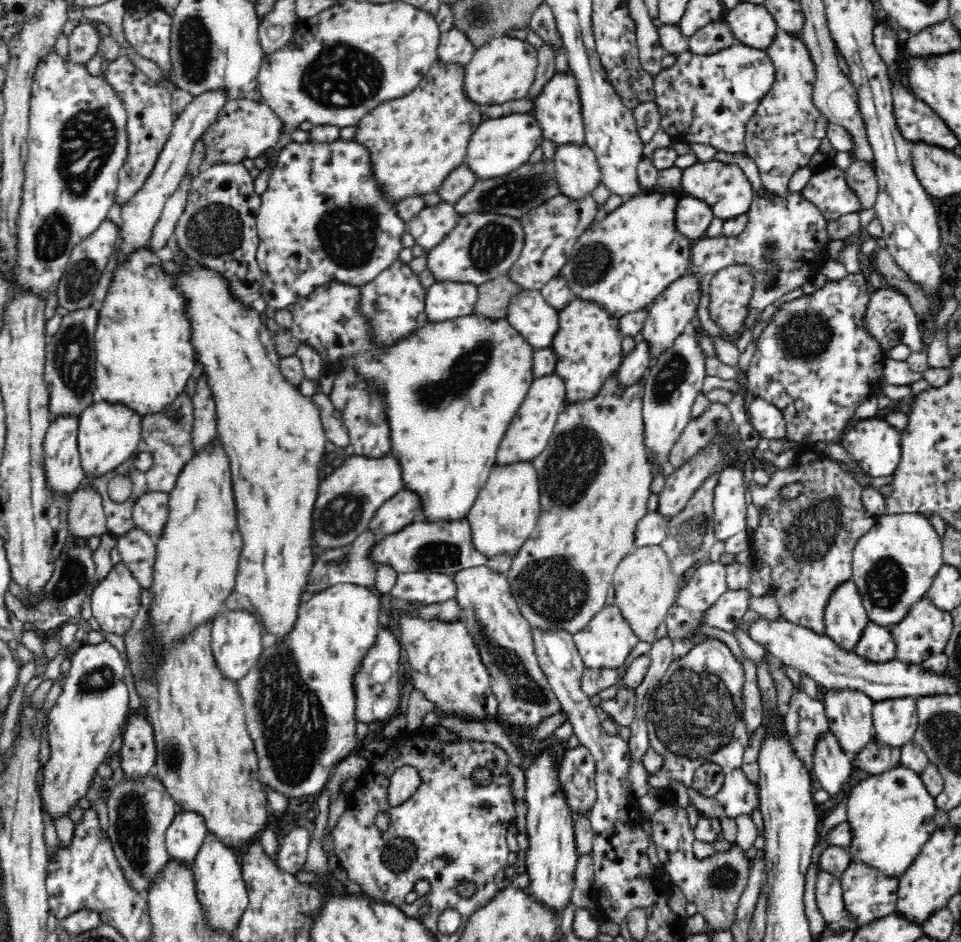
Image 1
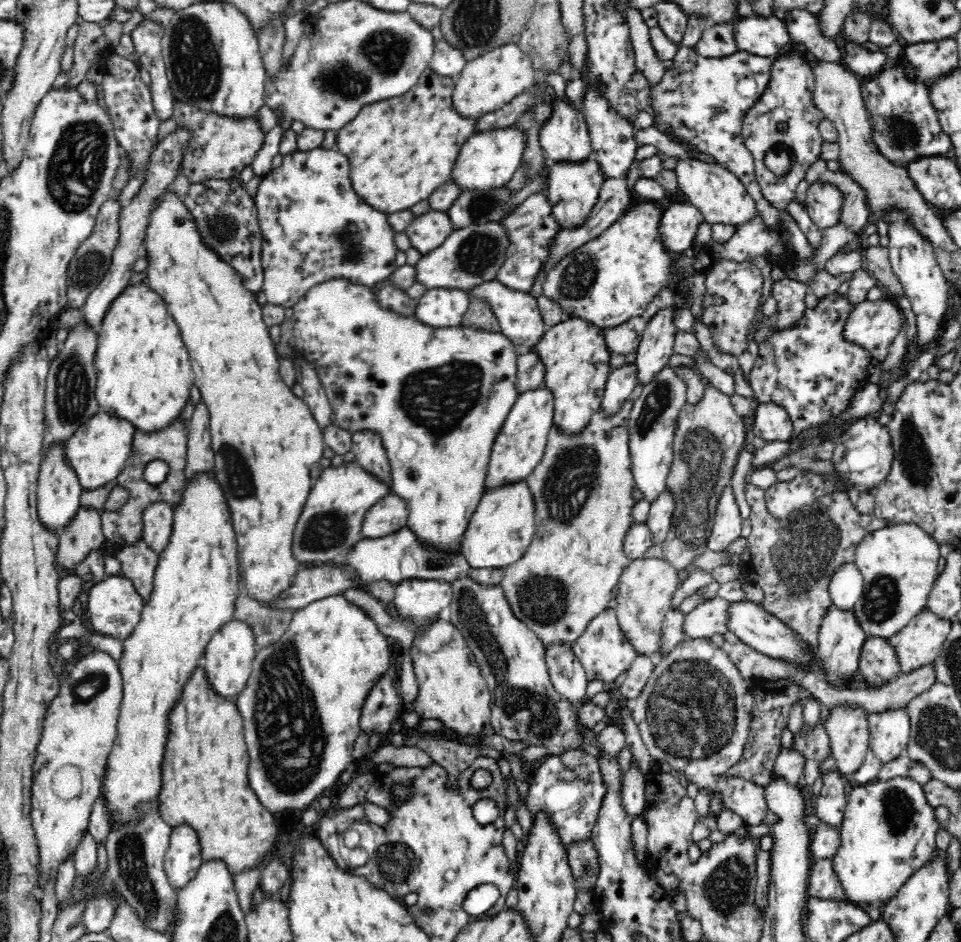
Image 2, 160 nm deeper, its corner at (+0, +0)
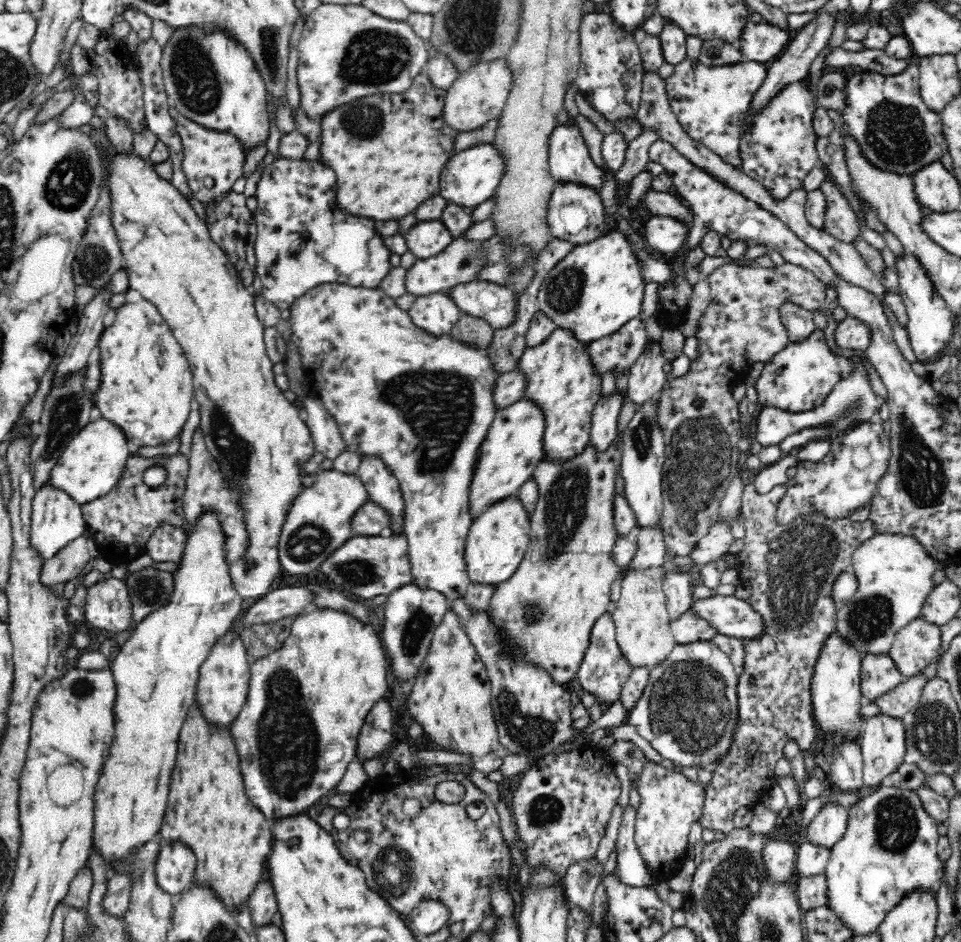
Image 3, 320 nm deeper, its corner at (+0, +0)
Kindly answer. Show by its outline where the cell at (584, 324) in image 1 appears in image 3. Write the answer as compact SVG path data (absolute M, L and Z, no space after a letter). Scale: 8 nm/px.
M557 326L546 340L534 346L527 345L517 366L528 375L524 397L534 399L544 409L546 454L543 457L567 459L582 454L589 444L595 404L602 397L602 377L594 365L589 342L578 338L570 327Z

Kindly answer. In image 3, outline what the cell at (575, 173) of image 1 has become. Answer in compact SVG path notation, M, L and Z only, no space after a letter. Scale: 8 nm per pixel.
M555 182L554 190L548 200L547 221L553 236L568 240L572 244L592 242L599 235L606 233L611 223L606 220L601 192L588 184L580 182Z

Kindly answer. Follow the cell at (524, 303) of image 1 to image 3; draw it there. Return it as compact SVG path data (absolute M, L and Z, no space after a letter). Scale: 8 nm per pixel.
M480 279L454 286L448 293L462 314L485 318L496 330L508 328L518 319L519 296L510 286Z

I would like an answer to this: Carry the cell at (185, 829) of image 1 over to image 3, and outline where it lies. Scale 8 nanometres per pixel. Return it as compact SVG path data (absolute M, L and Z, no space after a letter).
M180 840L166 842L156 862L156 879L162 890L176 896L194 883L198 859L192 847Z

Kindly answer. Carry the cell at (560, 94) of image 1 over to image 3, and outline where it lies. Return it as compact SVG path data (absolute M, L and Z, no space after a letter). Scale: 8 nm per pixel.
M574 121L551 130L548 152L549 170L556 182L580 182L601 191L605 172L591 159L580 127Z

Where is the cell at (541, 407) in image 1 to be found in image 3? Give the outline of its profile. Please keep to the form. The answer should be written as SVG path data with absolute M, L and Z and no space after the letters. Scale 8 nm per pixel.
M524 397L501 408L490 426L488 436L478 456L470 488L470 513L472 520L487 506L510 495L516 495L519 488L532 478L534 469L540 464L545 453L544 430L546 417L544 409L534 399Z

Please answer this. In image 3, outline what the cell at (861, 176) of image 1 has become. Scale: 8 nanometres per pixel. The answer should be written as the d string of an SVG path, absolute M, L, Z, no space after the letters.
M828 176L820 184L819 189L827 197L829 203L824 230L843 242L854 243L862 238L860 220L849 197Z

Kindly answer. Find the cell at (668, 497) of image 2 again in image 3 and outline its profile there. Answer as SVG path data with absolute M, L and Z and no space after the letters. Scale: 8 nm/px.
M662 524L643 526L639 529L638 550L636 550L628 570L655 567L664 562L667 546Z

